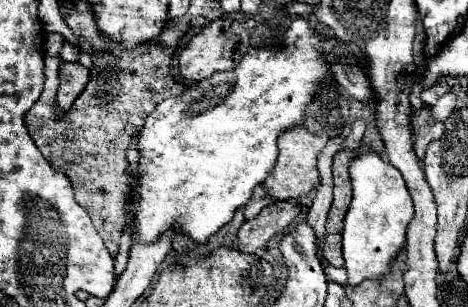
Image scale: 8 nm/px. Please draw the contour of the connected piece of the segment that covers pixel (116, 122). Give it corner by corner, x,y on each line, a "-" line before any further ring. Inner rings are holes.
168,21
168,27
154,41
146,41
134,49
122,49
120,45
114,45
108,51
94,53
90,81
70,111
62,113
60,119
54,117
54,101
46,101
44,97
44,101
38,99
38,105
26,113
24,121
30,137
50,161
50,165
66,173
78,205
82,205
92,217
92,223
112,257
118,255
118,245
130,207
132,175
126,153
156,105
166,97
184,93
188,89
176,81
170,71
178,41
188,29
190,25
184,21

